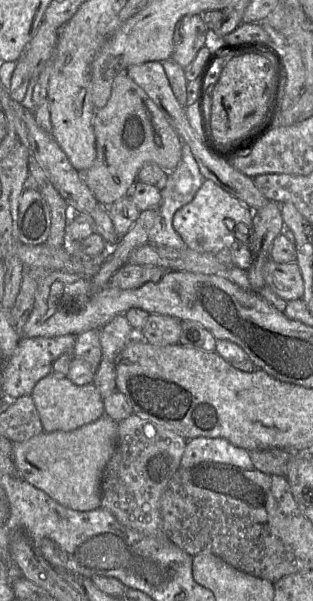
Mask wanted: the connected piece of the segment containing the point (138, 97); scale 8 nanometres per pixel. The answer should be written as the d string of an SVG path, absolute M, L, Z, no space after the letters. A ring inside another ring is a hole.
M126 71L115 77L107 104L95 112L93 128L96 158L89 169L80 173L95 198L106 206L130 194L137 174L145 163L154 162L170 173L181 160L182 141L179 136Z

